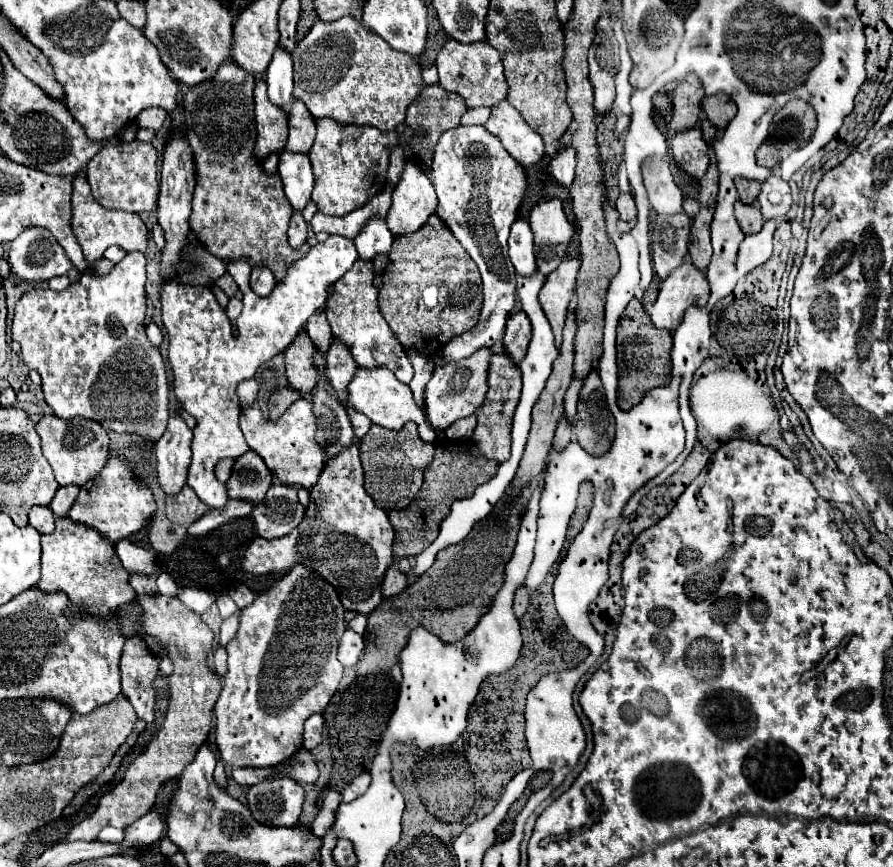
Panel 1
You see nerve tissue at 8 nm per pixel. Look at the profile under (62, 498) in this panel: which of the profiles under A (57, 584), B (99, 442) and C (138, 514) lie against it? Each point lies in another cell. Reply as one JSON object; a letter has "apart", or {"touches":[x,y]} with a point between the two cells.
{"A":{"touches":[55,514]},"B":{"touches":[71,484]},"C":{"touches":[74,501]}}

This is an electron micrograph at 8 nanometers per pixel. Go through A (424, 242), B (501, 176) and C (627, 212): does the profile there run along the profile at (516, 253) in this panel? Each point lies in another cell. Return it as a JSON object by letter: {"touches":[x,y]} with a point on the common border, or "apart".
{"A":"apart","B":{"touches":[507,249]},"C":"apart"}

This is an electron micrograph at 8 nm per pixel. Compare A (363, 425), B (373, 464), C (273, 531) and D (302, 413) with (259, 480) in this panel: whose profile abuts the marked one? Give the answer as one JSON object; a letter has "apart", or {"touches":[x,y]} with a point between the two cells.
{"A":"apart","B":"apart","C":{"touches":[265,495]},"D":{"touches":[262,460]}}

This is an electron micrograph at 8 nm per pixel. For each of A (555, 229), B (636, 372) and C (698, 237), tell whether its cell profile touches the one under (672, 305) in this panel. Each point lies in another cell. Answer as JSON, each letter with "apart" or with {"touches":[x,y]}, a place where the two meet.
{"A":"apart","B":{"touches":[654,324]},"C":{"touches":[695,266]}}

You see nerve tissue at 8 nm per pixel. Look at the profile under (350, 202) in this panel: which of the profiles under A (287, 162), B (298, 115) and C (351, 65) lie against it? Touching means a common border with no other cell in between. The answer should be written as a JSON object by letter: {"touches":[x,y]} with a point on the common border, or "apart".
{"A":{"touches":[313,175]},"B":{"touches":[314,137]},"C":{"touches":[355,124]}}

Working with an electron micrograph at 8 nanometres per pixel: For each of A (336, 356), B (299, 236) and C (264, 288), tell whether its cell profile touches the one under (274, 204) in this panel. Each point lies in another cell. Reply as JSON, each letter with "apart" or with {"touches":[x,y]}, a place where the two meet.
{"A":"apart","B":{"touches":[287,235]},"C":{"touches":[269,269]}}

